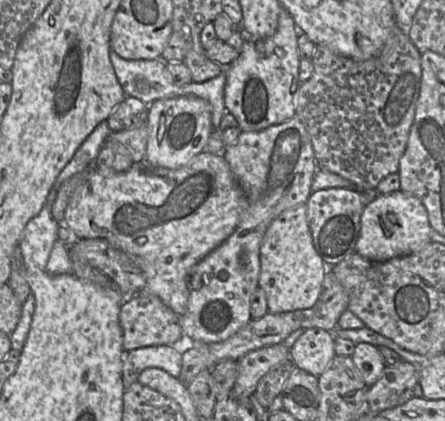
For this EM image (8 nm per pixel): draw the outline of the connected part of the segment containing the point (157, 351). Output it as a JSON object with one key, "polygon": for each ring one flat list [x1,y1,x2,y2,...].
{"polygon":[[153,345,129,351,134,369,140,373,146,368,156,367,178,378,182,368,182,353,170,345]]}

